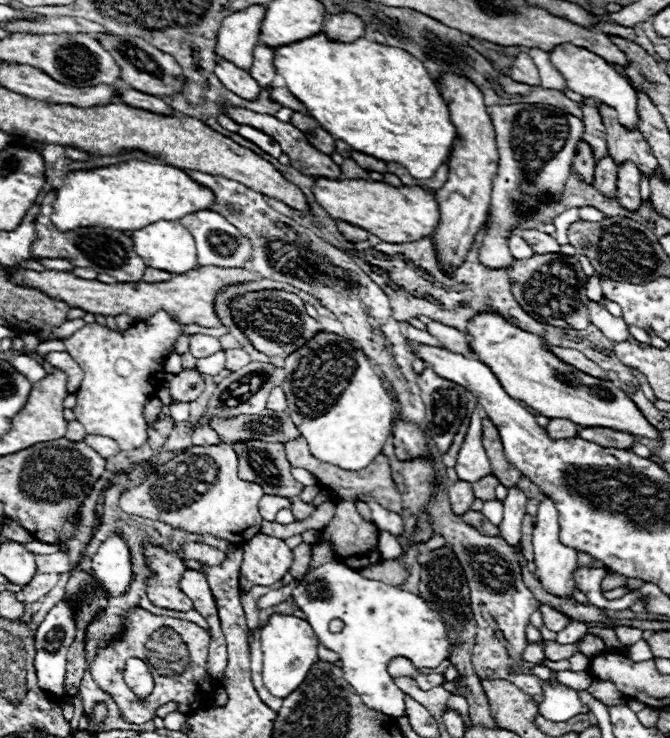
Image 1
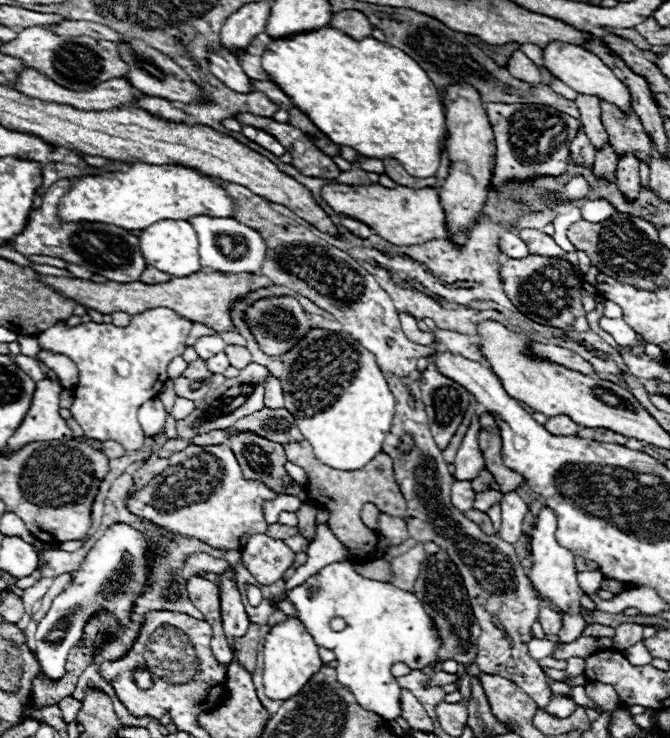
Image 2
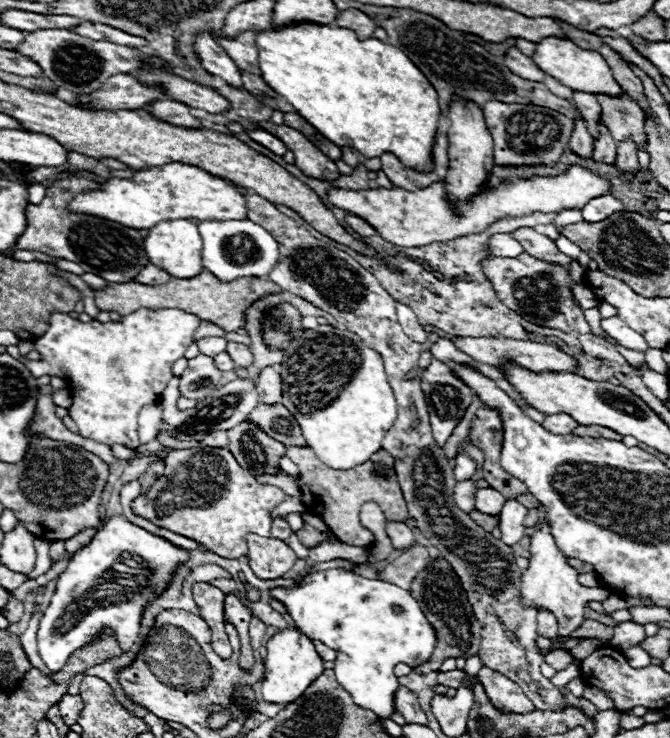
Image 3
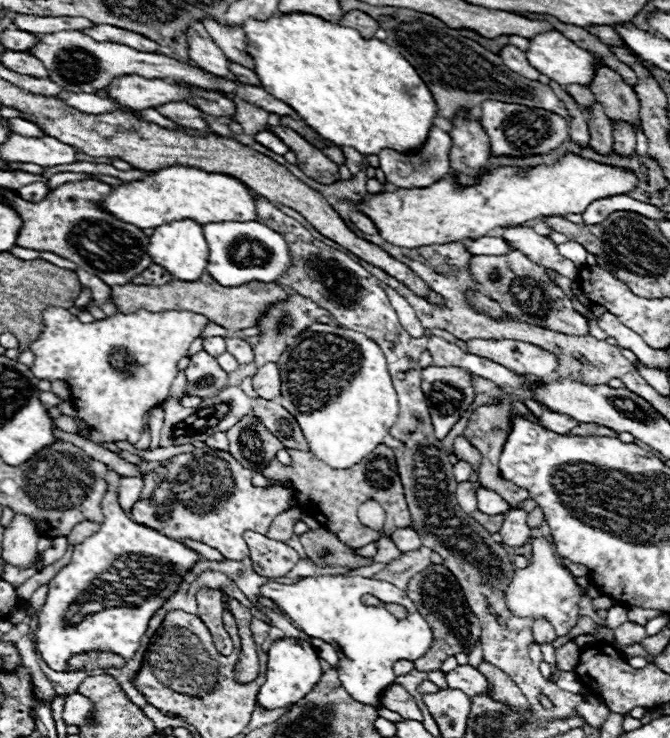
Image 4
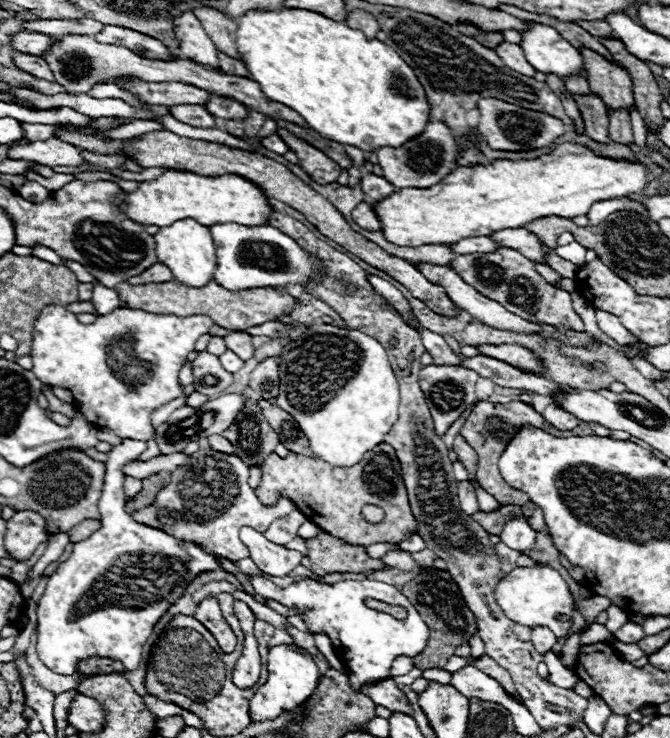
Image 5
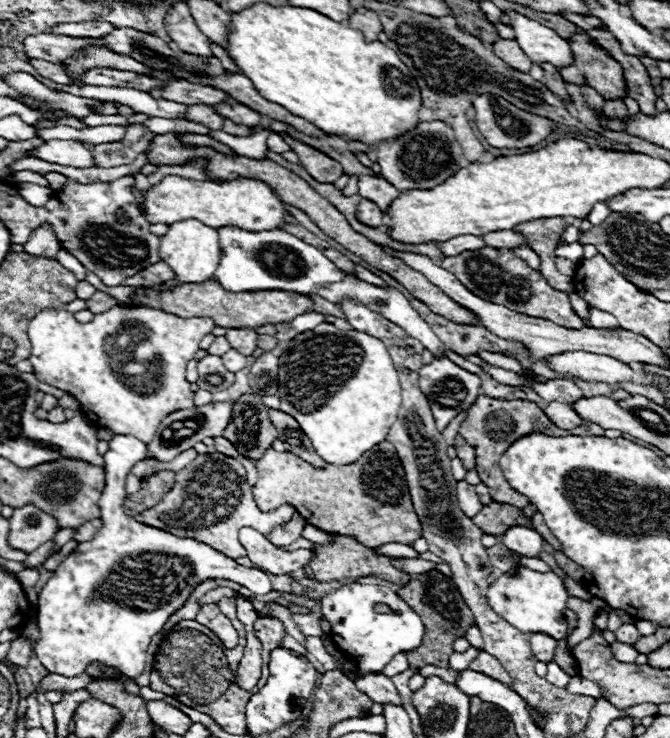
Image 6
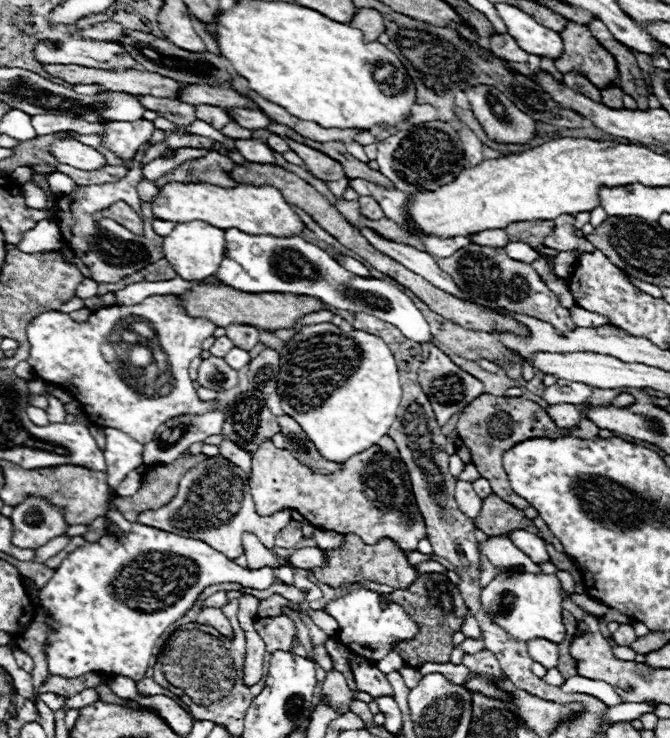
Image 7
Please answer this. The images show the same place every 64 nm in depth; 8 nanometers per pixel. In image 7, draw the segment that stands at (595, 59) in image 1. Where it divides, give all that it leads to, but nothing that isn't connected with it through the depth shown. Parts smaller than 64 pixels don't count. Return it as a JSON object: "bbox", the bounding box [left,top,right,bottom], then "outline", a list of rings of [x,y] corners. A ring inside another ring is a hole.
{"bbox":[494,2,562,60],"outline":[[[498,2],[494,4],[494,8],[502,22],[506,24],[508,34],[514,36],[522,50],[536,56],[548,56],[552,60],[562,54],[562,38],[558,36],[558,32],[544,28],[530,14],[522,12],[516,6]]]}

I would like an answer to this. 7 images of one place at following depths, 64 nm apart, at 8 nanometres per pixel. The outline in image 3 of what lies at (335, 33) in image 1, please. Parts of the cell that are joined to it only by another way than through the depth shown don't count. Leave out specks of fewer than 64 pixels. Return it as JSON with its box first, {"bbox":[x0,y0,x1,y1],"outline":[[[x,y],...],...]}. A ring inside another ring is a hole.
{"bbox":[334,10,378,38],"outline":[[[344,10],[344,12],[340,12],[334,24],[340,26],[340,28],[344,26],[344,28],[354,30],[358,34],[358,38],[372,38],[374,30],[378,28],[374,24],[374,20],[370,16],[366,16],[364,12],[360,12],[360,10]]]}

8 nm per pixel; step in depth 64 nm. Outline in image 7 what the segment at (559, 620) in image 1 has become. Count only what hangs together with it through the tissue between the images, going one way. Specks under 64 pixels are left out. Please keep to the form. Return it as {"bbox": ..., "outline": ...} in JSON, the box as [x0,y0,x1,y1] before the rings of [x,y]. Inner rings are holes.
{"bbox":[528,640,558,670],"outline":[[[532,640],[528,644],[528,654],[534,662],[542,664],[546,670],[556,668],[558,664],[558,644],[552,644],[548,640]]]}

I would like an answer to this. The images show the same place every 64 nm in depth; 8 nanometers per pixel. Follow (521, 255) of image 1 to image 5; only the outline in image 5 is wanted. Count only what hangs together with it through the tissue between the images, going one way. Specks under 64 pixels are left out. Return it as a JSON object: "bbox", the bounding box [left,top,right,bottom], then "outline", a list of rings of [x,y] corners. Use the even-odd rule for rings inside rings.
{"bbox":[448,236,498,254],"outline":[[[472,236],[472,238],[462,238],[458,242],[448,244],[454,254],[466,254],[466,252],[494,252],[498,248],[488,236]]]}

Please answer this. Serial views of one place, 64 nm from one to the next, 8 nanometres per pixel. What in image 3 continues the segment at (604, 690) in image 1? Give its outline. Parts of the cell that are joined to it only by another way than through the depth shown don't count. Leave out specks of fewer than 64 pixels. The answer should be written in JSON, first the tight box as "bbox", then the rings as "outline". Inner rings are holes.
{"bbox":[584,688,612,710],"outline":[[[584,688],[584,698],[590,700],[598,710],[610,710],[612,708],[612,700],[598,688]]]}

